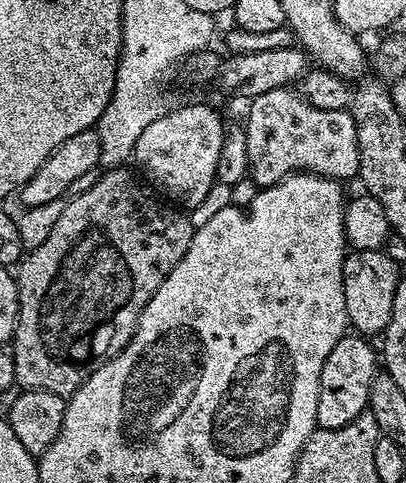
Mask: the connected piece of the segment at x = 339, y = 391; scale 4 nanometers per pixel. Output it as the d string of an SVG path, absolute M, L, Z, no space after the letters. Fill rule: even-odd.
M346 334L327 354L323 374L319 374L319 402L315 406L318 428L347 426L367 411L371 382L379 374L379 352L369 344L372 343L360 334Z

